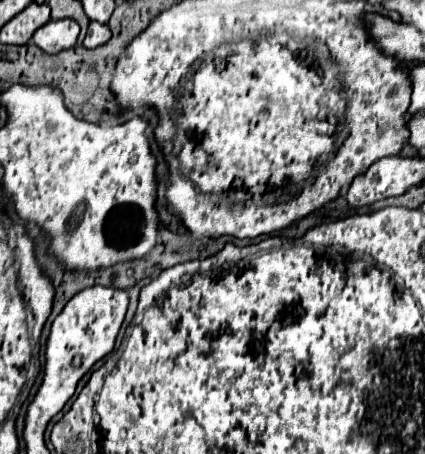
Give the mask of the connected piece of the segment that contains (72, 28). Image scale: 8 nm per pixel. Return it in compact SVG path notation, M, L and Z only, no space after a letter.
M72 18L50 20L34 32L32 42L36 46L40 46L44 52L56 54L60 50L72 48L76 44L78 34L80 34L80 26L76 20L72 20Z

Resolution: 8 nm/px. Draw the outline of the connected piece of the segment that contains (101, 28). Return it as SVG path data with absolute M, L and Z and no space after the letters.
M90 22L90 28L88 28L88 34L84 38L84 46L88 48L96 48L96 46L102 46L104 42L108 42L112 36L108 24L98 24L98 22Z

